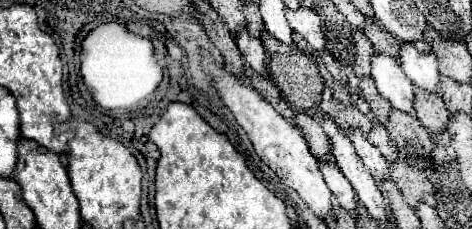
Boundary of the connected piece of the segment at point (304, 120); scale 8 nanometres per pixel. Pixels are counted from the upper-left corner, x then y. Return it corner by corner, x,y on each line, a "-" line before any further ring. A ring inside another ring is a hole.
295,114
295,120
291,124
301,128
315,158
335,162
331,158
331,146
327,146
327,134
323,132
323,126
319,126
319,118
311,118
311,114

